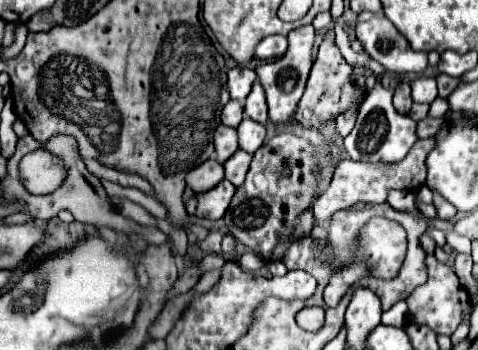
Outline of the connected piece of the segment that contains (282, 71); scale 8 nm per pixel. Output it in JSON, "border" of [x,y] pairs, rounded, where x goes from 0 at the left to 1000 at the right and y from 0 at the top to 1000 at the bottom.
{"border":[[[615,83],[603,94],[603,146],[565,180],[536,191],[536,214],[552,249],[561,289],[561,329],[573,351],[594,351],[619,323],[619,300],[636,266],[636,243],[653,191],[653,129],[657,129],[657,83]]]}

